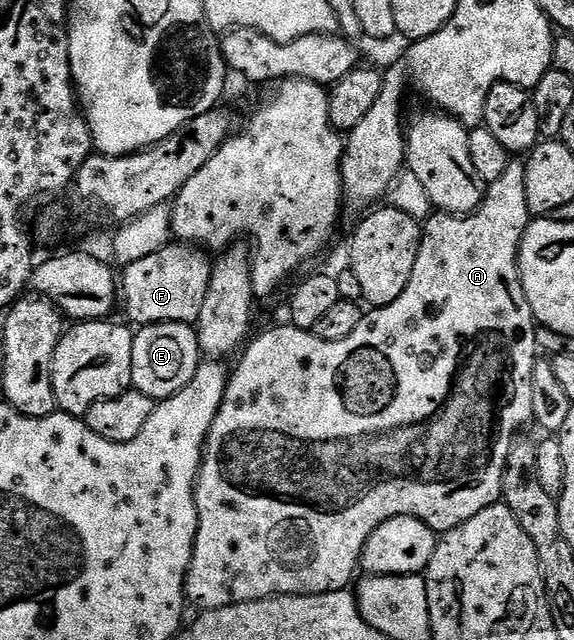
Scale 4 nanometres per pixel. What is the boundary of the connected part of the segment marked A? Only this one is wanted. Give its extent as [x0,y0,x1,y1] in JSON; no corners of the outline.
[185,160,539,611]

